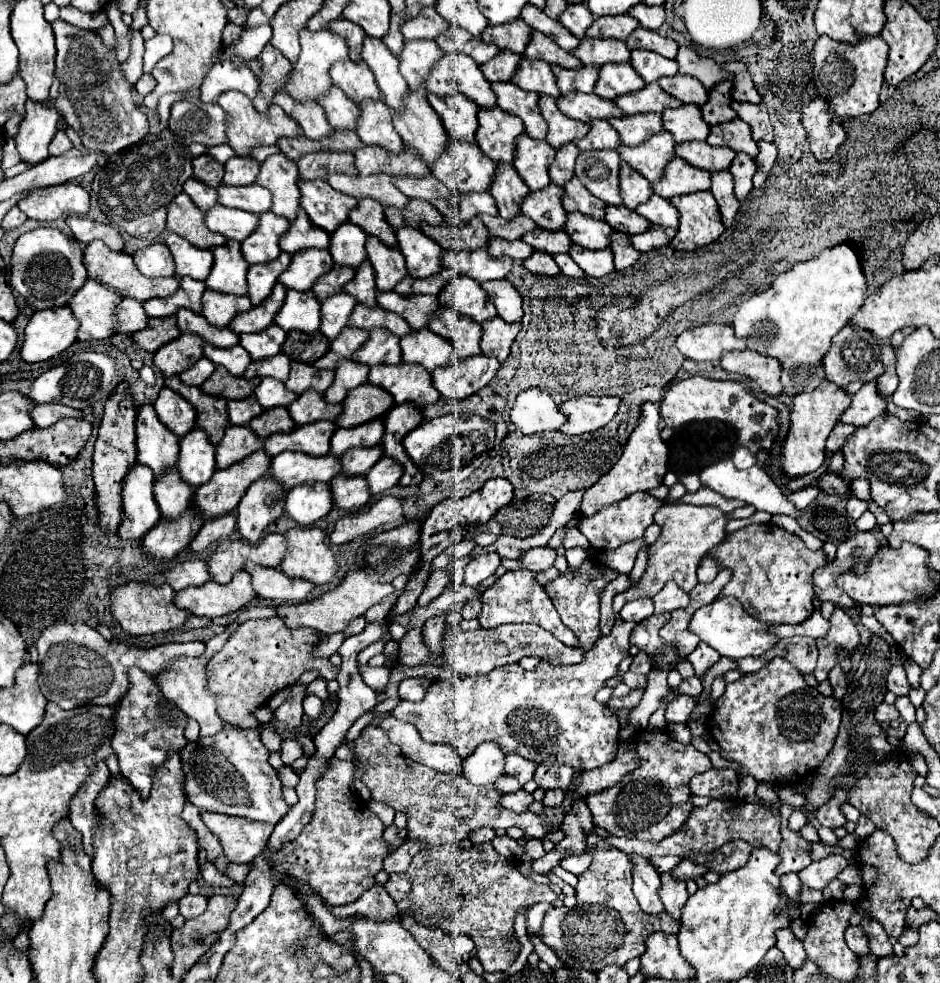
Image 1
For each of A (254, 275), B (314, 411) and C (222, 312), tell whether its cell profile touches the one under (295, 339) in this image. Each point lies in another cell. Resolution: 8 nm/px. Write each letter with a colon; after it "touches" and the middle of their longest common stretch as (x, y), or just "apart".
A: apart
B: apart
C: apart

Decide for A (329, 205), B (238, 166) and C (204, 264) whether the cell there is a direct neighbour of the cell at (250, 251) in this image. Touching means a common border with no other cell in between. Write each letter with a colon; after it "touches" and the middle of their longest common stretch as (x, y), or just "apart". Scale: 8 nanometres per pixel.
A: apart
B: apart
C: apart

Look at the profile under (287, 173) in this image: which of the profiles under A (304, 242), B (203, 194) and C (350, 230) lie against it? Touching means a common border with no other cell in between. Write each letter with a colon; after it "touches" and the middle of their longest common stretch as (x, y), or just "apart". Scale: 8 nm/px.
A: touches (296, 214)
B: apart
C: apart

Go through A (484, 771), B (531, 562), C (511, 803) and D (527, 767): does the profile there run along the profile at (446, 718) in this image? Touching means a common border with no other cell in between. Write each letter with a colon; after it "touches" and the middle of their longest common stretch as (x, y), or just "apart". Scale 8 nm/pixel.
A: touches (482, 743)
B: apart
C: apart
D: touches (522, 757)

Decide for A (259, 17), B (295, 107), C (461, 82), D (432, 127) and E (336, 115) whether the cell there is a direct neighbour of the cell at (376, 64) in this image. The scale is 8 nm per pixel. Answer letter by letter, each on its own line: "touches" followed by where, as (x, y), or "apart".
A: apart
B: apart
C: apart
D: touches (405, 104)
E: apart

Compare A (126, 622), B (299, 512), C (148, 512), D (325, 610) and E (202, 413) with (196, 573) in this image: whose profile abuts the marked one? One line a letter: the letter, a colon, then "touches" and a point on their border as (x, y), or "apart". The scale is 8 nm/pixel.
A: touches (170, 586)
B: apart
C: apart
D: apart
E: apart

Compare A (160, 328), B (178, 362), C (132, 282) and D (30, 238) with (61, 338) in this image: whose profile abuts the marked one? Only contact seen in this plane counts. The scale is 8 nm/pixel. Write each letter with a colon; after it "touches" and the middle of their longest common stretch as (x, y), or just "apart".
A: apart
B: apart
C: apart
D: touches (51, 307)

